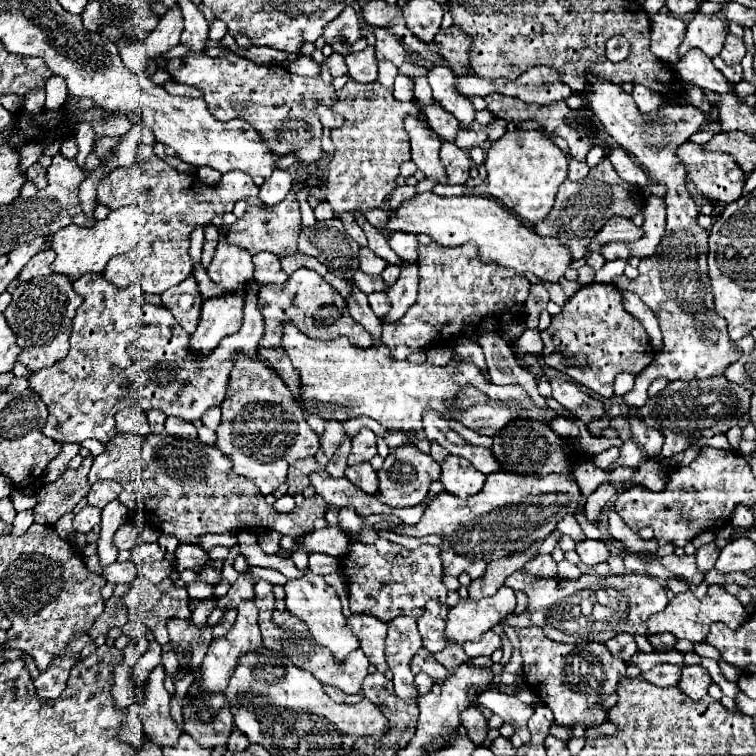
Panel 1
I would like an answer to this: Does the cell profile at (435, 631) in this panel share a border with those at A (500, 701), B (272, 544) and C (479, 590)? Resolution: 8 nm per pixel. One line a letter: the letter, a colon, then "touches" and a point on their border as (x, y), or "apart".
A: apart
B: apart
C: apart

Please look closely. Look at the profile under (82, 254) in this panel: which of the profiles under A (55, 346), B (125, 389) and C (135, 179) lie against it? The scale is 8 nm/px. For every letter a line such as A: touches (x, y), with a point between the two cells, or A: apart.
A: touches (62, 275)
B: touches (87, 273)
C: touches (140, 231)

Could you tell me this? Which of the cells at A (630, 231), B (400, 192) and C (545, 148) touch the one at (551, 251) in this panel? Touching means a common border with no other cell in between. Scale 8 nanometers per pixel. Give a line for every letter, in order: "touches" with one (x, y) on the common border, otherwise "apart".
A: apart
B: touches (404, 202)
C: touches (510, 210)

